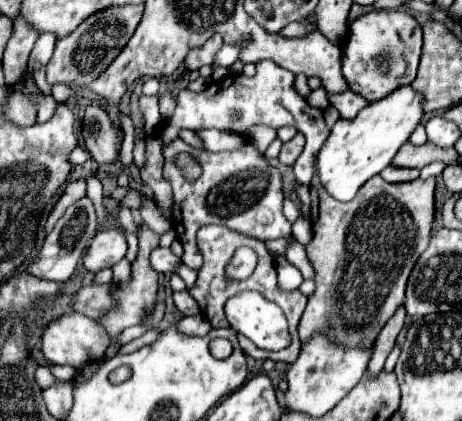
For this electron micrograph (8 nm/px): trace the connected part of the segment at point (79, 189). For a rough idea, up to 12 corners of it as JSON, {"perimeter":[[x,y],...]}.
{"perimeter":[[85,180],[67,184],[65,194],[55,204],[45,222],[47,234],[63,216],[69,204],[85,196]]}

